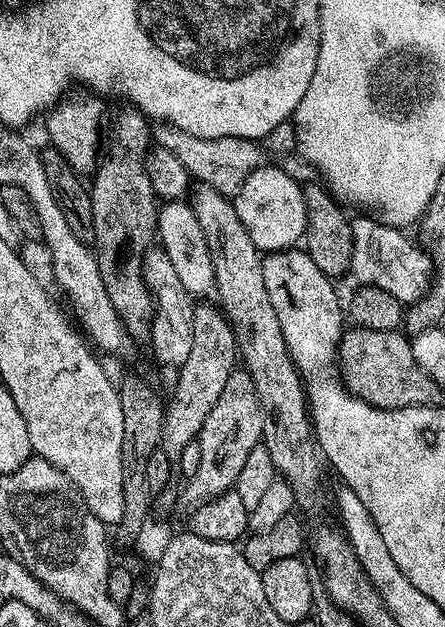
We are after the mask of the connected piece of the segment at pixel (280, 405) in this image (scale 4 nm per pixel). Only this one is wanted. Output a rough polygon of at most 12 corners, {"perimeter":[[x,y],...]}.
{"perimeter":[[208,184],[189,203],[263,408],[261,442],[304,517],[323,512],[303,382],[263,256]]}

